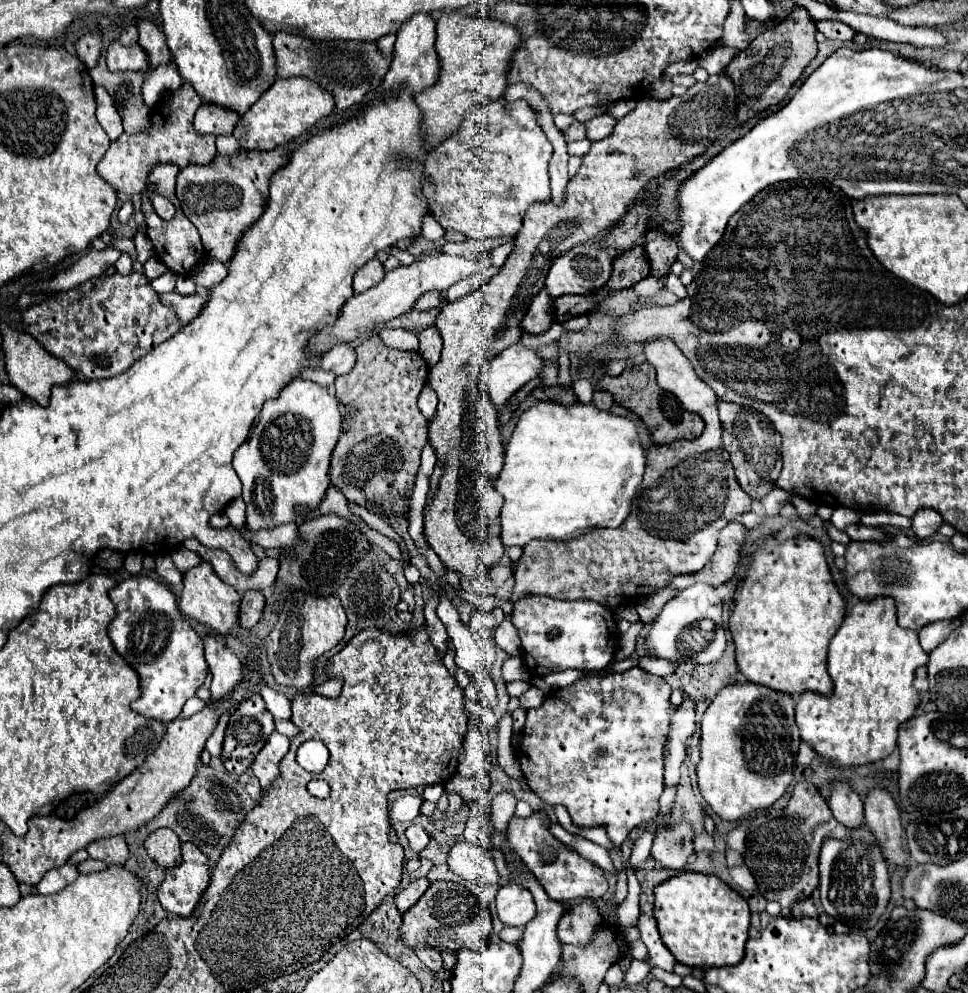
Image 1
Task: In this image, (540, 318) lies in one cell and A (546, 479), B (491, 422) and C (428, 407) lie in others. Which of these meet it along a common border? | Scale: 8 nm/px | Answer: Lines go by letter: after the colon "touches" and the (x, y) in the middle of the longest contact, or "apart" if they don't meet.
A: apart
B: touches (527, 310)
C: apart

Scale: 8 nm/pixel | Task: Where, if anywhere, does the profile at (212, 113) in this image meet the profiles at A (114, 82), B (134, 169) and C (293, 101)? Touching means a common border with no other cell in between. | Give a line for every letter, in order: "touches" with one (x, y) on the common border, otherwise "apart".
A: apart
B: touches (194, 127)
C: touches (235, 124)

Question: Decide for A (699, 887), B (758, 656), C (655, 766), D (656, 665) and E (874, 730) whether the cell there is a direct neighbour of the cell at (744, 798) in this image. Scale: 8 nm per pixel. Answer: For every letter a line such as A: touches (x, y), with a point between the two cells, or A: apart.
A: apart
B: touches (772, 689)
C: apart
D: apart
E: touches (795, 720)

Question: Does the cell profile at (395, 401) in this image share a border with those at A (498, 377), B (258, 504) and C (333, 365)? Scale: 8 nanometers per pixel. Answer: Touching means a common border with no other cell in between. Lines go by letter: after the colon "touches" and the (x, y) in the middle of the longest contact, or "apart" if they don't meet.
A: apart
B: touches (339, 399)
C: touches (353, 366)

